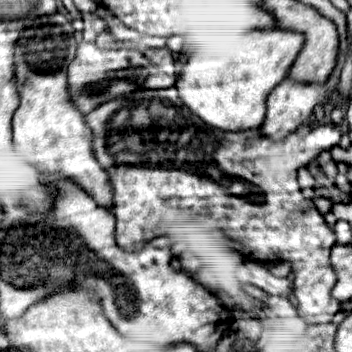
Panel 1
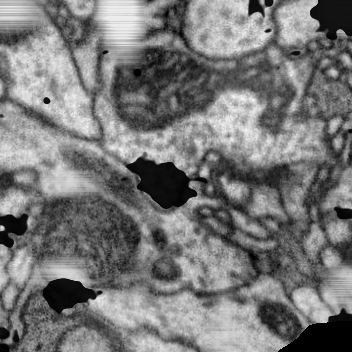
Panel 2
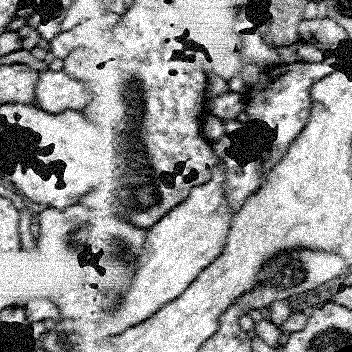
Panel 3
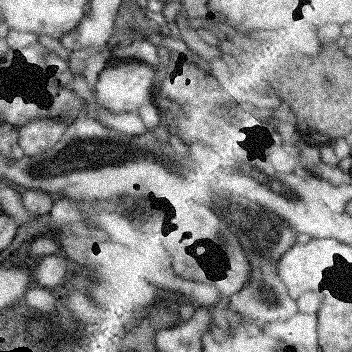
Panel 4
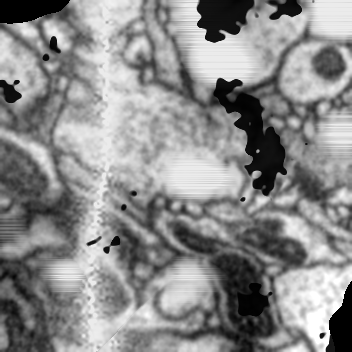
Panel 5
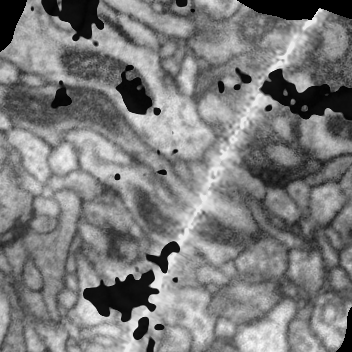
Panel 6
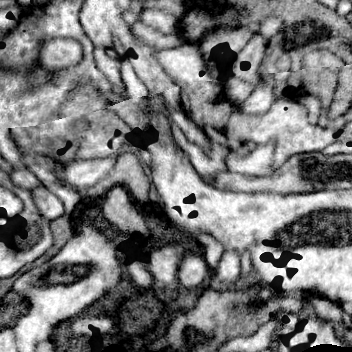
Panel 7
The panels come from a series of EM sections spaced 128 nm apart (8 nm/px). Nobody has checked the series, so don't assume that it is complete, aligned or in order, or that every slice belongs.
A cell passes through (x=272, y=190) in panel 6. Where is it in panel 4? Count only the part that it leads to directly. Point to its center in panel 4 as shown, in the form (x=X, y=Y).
(x=37, y=204)

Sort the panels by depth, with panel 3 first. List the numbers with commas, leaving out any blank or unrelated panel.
3, 1, 2, 5, 4, 6, 7

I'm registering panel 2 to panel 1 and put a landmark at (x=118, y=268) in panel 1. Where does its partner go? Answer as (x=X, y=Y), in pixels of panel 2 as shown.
(x=152, y=226)

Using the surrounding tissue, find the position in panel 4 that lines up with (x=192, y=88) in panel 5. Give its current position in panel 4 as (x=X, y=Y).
(x=200, y=35)

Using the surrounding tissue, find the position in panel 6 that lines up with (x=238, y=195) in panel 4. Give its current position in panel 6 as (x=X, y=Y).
(x=111, y=137)

